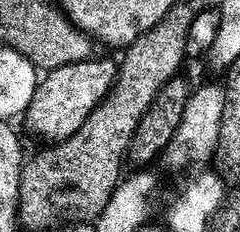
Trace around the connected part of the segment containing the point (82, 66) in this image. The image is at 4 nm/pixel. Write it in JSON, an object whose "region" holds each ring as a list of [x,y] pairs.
{"region":[[[93,56],[86,62],[75,62],[51,71],[43,79],[36,91],[30,109],[30,116],[46,126],[54,135],[62,140],[75,138],[83,126],[94,116],[97,110],[108,101],[120,81],[121,63],[112,58]]]}

